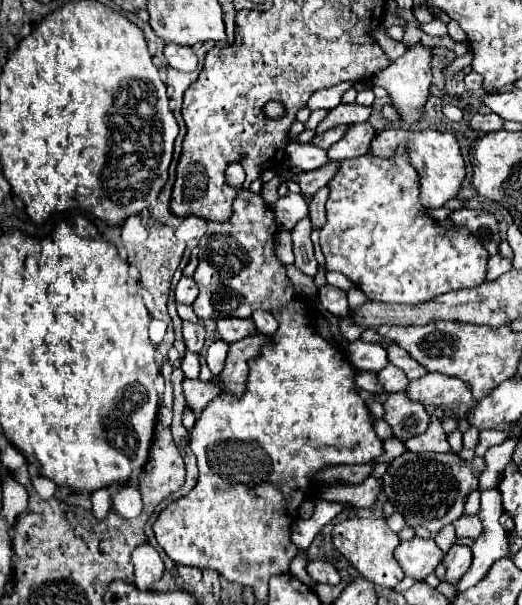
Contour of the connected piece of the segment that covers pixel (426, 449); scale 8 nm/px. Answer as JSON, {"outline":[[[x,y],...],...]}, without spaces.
{"outline":[[[431,417],[431,425],[423,435],[407,439],[405,451],[409,451],[409,453],[445,453],[445,451],[449,451],[449,443],[441,429],[439,419]]]}

